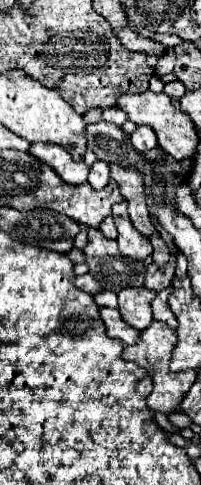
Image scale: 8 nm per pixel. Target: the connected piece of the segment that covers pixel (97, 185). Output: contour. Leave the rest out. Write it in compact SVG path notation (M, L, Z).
M95 161L89 173L89 185L93 189L103 189L109 183L109 165L105 161Z

